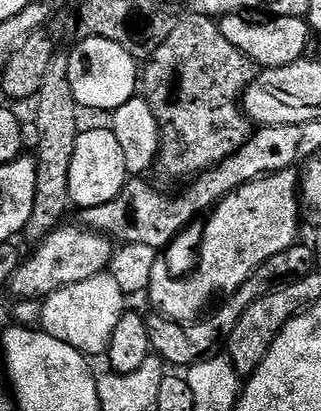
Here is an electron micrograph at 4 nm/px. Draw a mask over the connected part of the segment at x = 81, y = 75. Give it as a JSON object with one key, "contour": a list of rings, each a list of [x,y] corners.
{"contour":[[[86,36],[68,54],[69,90],[74,102],[82,109],[93,111],[117,111],[136,96],[139,87],[139,65],[125,47],[105,38]]]}

